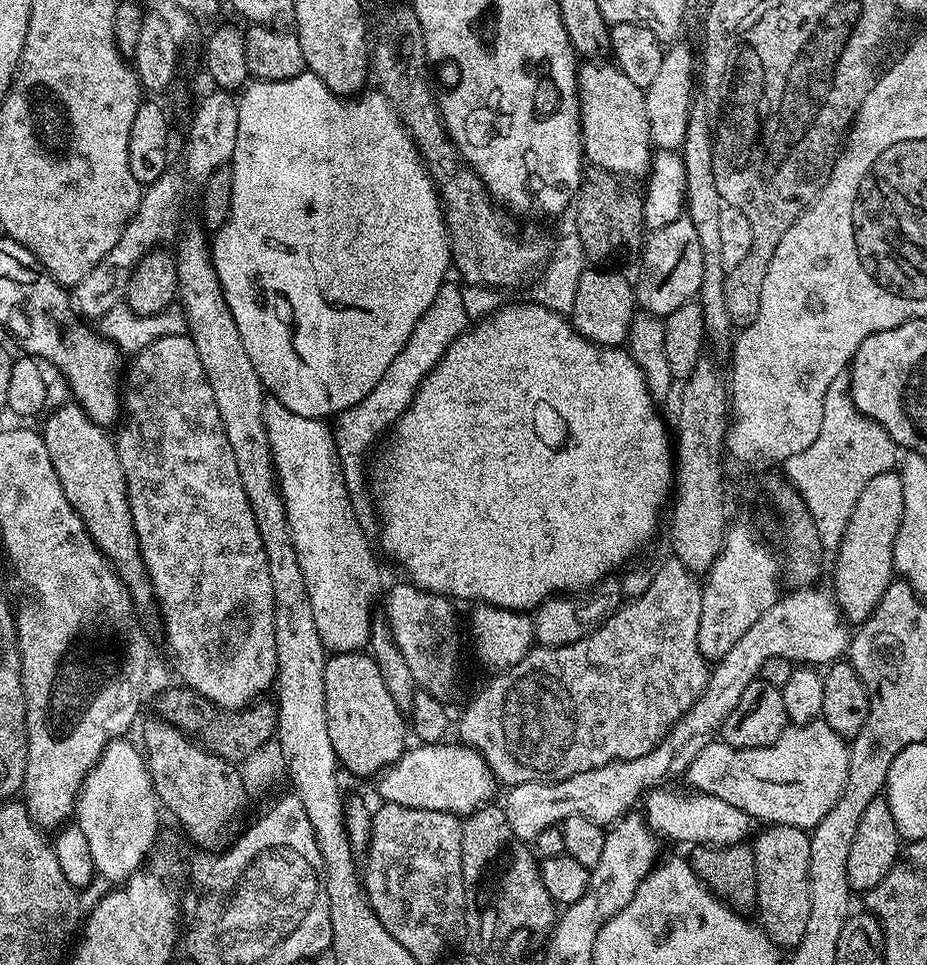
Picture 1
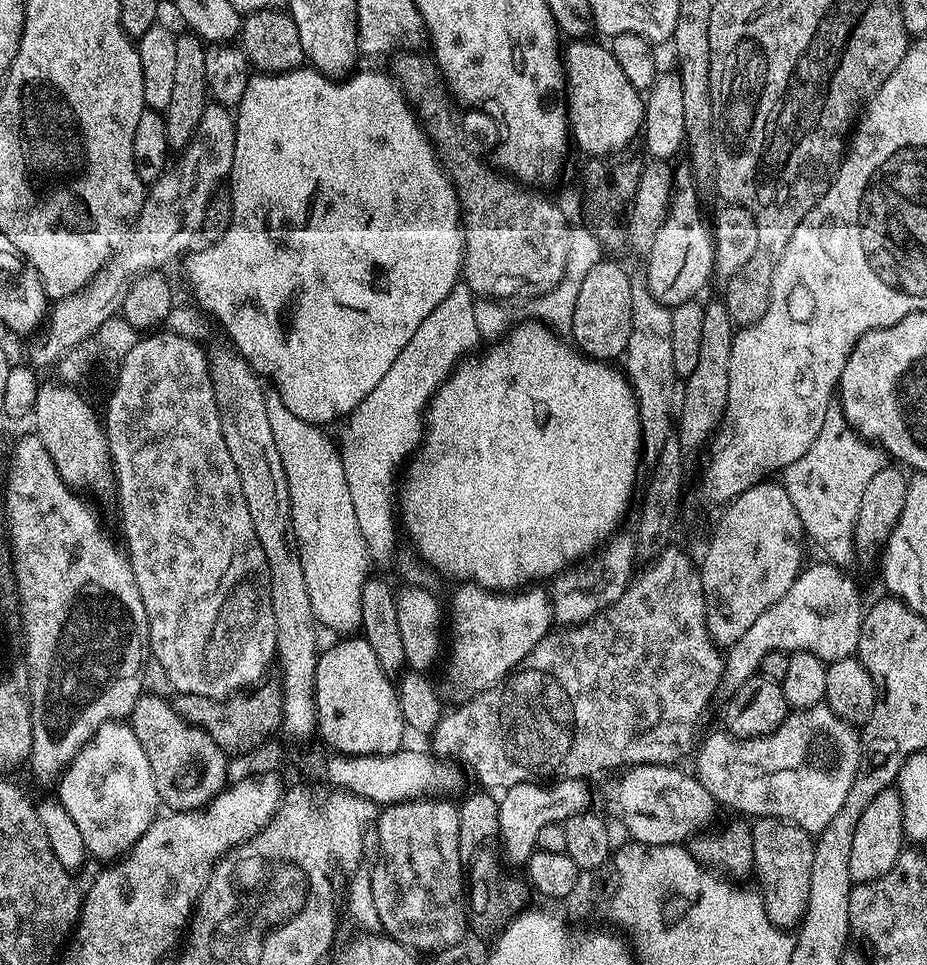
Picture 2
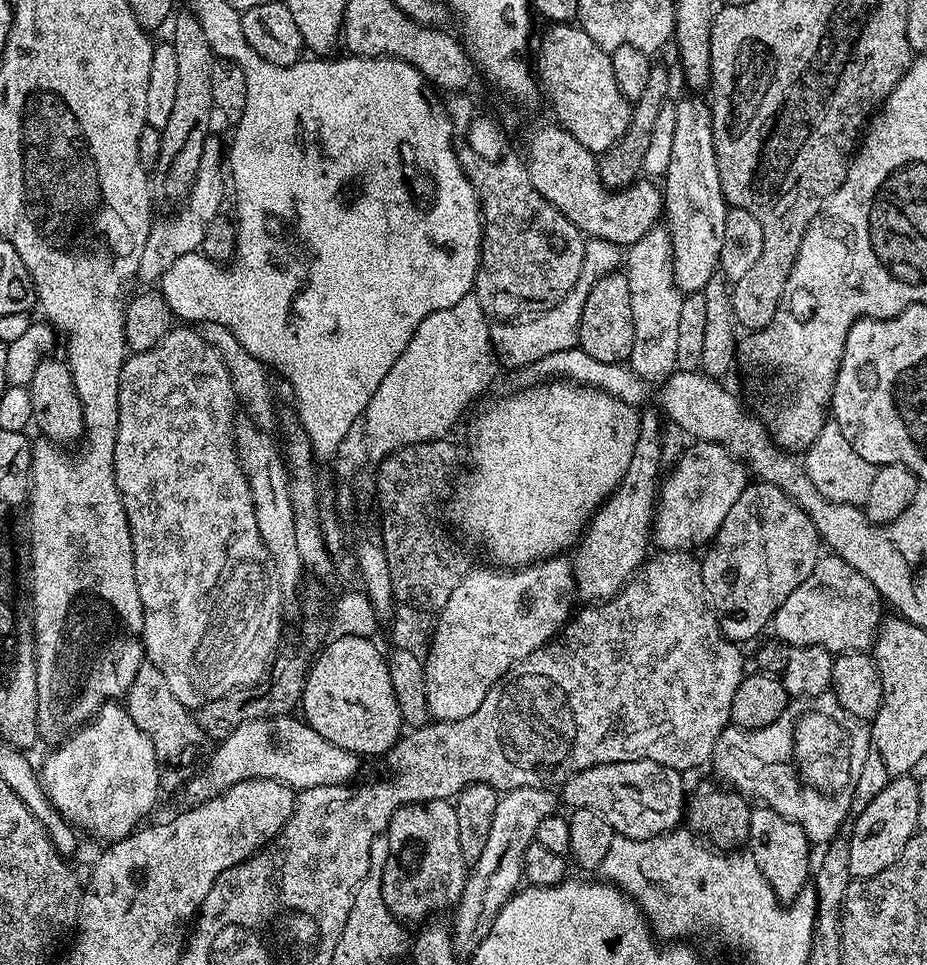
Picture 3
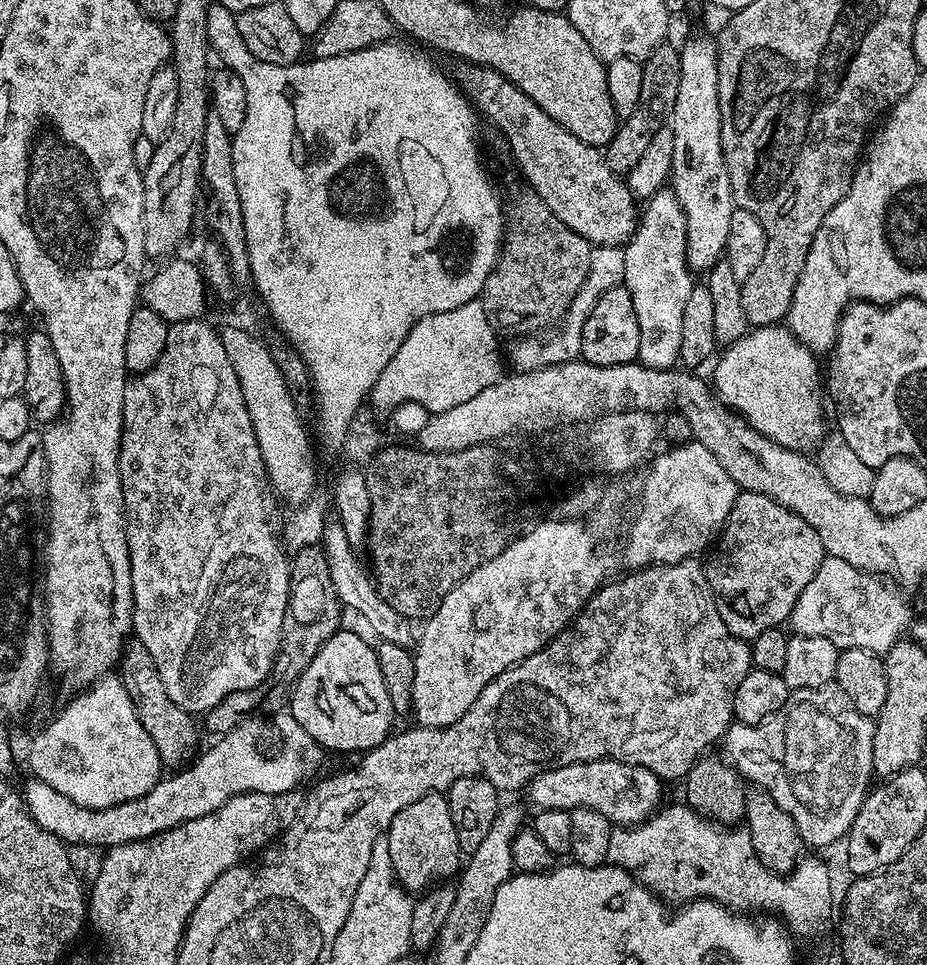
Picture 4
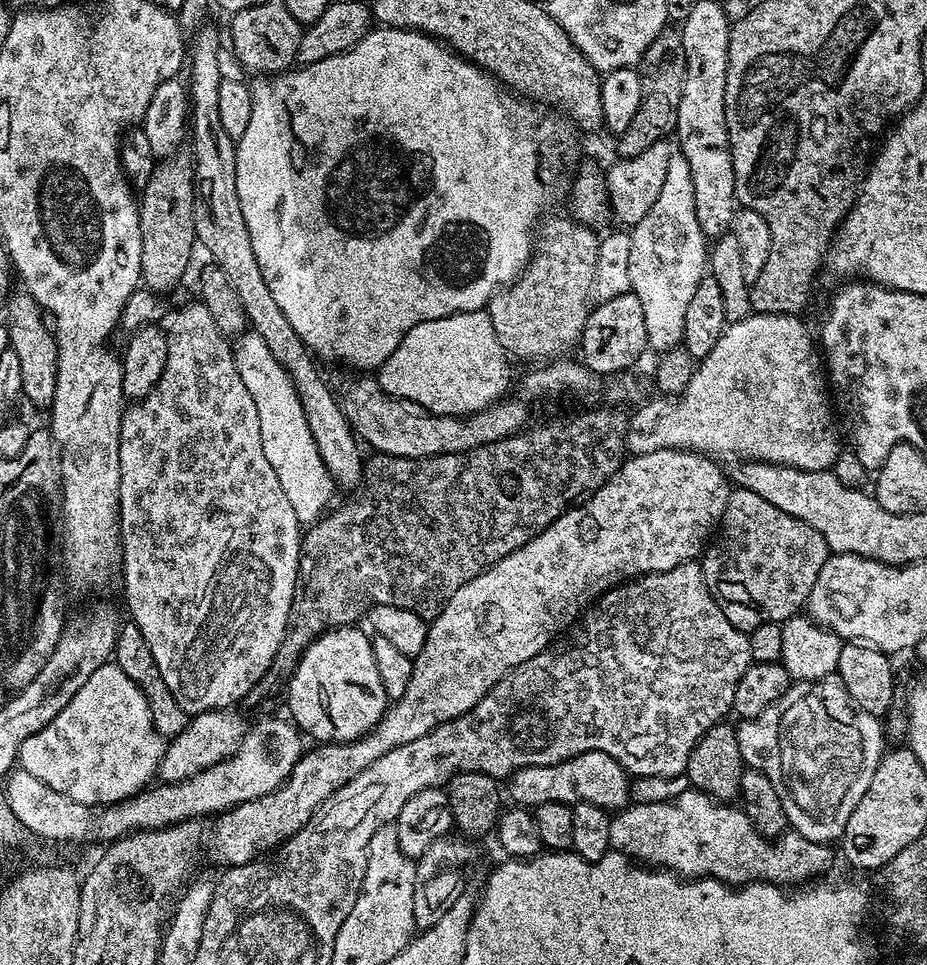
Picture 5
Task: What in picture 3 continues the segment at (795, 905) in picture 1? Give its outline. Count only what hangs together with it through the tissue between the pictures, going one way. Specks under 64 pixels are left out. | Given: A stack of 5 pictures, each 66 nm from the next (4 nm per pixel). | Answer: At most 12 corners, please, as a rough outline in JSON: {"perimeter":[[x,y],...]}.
{"perimeter":[[753,807],[746,848],[780,901],[809,887],[802,826]]}

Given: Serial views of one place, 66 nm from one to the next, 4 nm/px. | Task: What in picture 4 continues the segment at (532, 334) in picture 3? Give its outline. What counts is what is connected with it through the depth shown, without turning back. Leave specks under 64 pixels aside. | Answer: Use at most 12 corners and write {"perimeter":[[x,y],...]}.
{"perimeter":[[620,246],[593,247],[582,286],[549,344],[528,336],[506,350],[512,372],[575,360],[590,310],[624,282]]}

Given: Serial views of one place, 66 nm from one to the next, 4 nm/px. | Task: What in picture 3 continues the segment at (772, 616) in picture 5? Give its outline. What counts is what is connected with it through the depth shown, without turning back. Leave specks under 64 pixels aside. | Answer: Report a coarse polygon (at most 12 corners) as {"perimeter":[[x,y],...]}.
{"perimeter":[[749,483],[702,582],[724,637],[765,631],[810,578],[820,535],[781,488]]}

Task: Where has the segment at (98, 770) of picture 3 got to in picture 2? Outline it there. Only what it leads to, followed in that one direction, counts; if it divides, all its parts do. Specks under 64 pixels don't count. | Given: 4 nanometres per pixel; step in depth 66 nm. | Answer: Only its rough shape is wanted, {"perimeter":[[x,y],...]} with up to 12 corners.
{"perimeter":[[131,723],[103,724],[60,773],[89,857],[115,862],[158,815]]}

